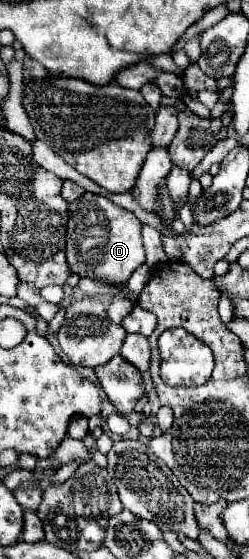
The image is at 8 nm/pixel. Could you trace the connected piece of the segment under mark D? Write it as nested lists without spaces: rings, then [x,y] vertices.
[[[85,192],[81,200],[69,204],[67,224],[67,262],[73,274],[81,278],[107,280],[125,286],[131,272],[145,262],[145,250],[141,242],[141,222],[125,208],[119,208],[109,198],[93,192]]]

